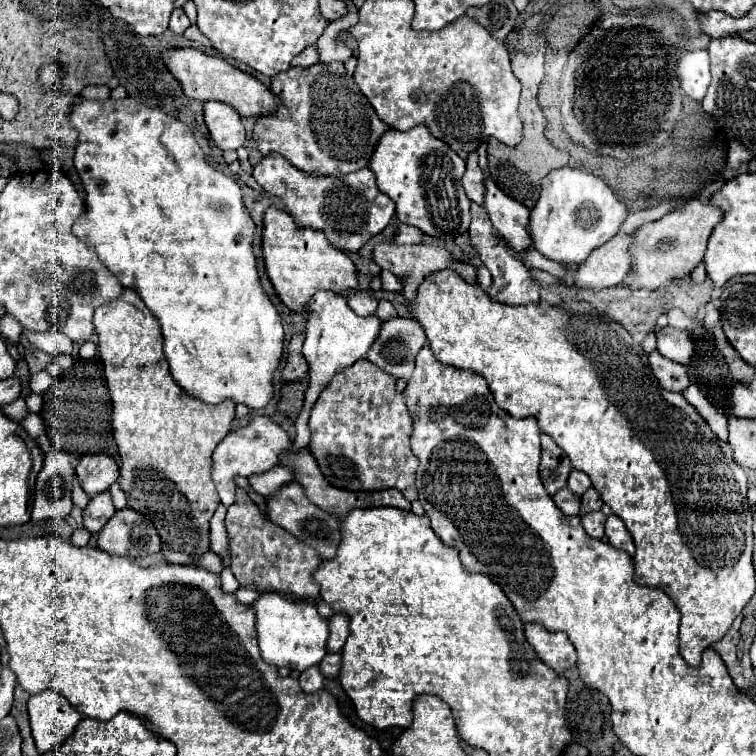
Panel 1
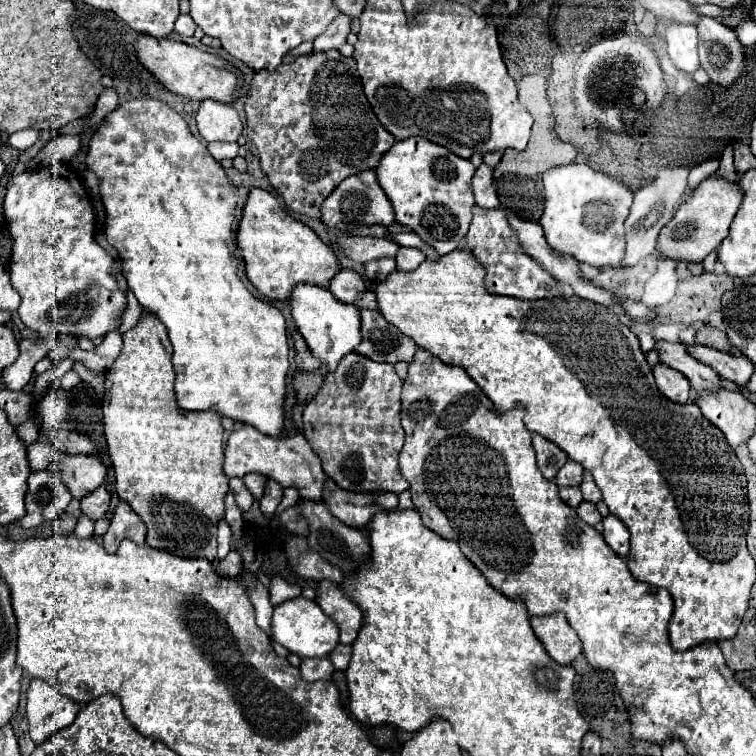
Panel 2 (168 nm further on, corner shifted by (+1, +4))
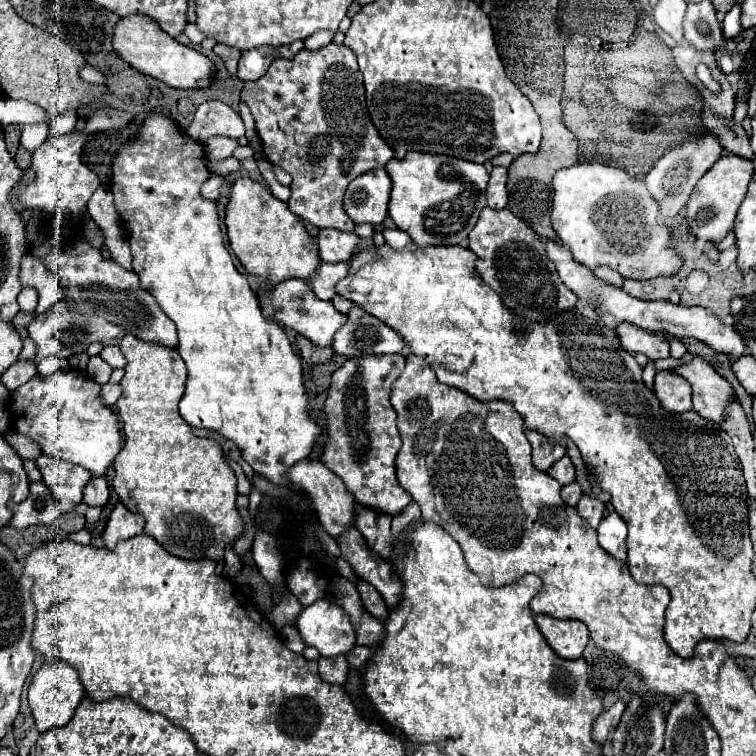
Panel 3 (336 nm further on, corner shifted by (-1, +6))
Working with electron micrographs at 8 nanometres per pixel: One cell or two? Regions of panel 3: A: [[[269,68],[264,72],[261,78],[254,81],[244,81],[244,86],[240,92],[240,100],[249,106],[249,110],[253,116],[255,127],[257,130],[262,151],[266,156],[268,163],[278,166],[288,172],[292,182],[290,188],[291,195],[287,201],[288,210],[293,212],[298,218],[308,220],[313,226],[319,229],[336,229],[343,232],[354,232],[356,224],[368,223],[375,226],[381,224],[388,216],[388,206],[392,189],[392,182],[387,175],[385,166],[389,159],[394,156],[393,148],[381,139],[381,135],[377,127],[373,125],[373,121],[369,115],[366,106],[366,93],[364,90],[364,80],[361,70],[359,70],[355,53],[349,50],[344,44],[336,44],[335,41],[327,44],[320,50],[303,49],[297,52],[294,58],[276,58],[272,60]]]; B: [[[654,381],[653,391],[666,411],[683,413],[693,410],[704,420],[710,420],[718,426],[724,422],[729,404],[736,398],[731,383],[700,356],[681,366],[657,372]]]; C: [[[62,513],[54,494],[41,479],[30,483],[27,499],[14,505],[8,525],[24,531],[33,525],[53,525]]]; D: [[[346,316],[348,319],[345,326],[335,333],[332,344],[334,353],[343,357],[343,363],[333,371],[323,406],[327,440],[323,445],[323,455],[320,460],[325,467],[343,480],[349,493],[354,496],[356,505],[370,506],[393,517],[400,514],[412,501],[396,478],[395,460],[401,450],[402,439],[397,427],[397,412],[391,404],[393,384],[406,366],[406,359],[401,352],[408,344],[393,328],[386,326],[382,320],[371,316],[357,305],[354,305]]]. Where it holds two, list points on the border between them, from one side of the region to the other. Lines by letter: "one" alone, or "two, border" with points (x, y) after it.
A: two, border (383, 167), (376, 167), (357, 175), (343, 192), (343, 209), (355, 224)
B: two, border (672, 368), (676, 374), (689, 384), (692, 409)
C: one
D: two, border (400, 354), (365, 354), (343, 358)

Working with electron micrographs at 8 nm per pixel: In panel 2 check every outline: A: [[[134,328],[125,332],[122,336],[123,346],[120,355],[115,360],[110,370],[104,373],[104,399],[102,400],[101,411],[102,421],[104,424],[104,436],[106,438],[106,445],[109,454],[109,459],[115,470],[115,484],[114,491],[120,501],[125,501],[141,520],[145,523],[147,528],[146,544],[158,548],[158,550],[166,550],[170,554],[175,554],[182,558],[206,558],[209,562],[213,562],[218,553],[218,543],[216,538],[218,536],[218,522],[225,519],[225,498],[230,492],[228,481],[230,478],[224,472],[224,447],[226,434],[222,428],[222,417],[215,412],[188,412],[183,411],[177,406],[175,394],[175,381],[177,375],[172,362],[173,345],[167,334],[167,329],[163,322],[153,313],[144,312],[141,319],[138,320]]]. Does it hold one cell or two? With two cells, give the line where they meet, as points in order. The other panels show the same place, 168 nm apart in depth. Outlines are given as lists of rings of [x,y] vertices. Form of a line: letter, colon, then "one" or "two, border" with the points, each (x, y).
A: one

